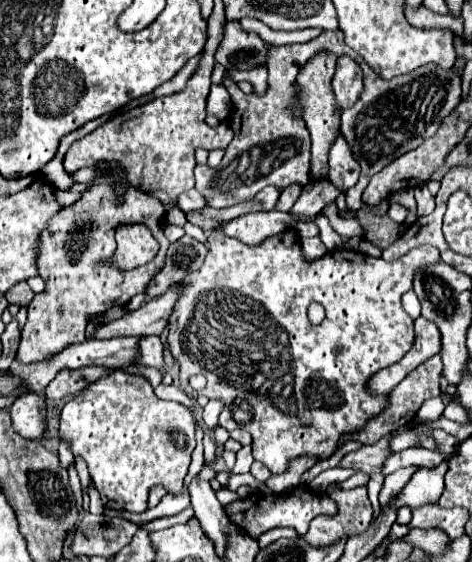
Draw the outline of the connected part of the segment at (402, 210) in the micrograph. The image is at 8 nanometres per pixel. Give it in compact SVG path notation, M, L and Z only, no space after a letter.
M389 203L389 207L387 207L387 217L389 217L391 221L403 223L403 221L407 219L407 215L409 215L409 209L407 209L407 207L403 207L403 205L399 205L399 203Z

